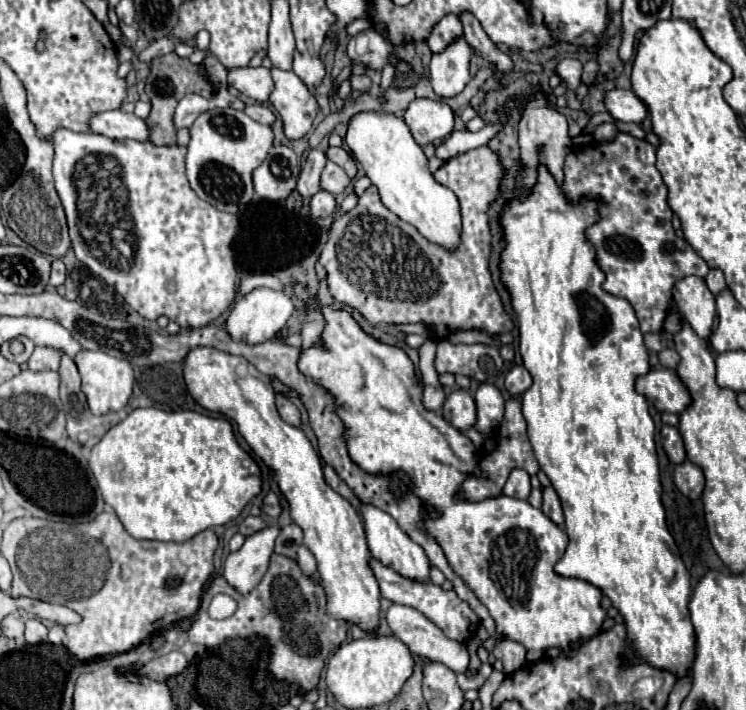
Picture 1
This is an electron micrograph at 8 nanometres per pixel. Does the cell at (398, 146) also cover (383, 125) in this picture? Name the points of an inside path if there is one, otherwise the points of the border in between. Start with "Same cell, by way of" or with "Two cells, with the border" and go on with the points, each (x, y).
Same cell, by way of (400, 133)

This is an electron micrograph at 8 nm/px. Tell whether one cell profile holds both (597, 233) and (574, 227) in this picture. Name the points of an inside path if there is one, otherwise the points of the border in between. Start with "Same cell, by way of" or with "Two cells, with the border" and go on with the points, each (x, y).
Two cells, with the border (597, 205), (599, 220), (586, 228), (586, 236), (593, 249), (595, 249), (595, 259), (597, 261)

